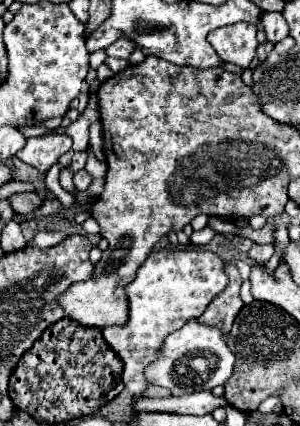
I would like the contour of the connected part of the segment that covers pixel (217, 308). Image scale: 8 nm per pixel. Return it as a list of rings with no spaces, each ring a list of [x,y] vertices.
[[[225,264],[225,272],[229,276],[229,286],[209,304],[209,308],[197,320],[205,326],[217,326],[227,336],[233,326],[233,320],[243,308],[243,300],[239,298],[239,288],[243,280],[235,264]]]

